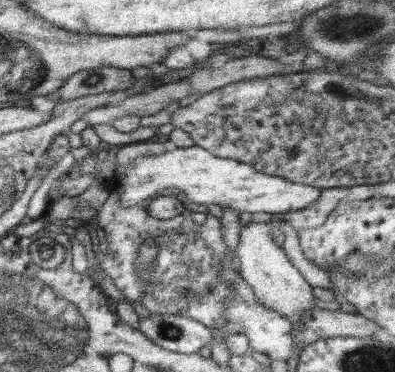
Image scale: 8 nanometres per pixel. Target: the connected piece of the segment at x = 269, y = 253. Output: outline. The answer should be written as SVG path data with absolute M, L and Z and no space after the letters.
M250 221L240 231L240 242L236 247L236 256L240 260L239 274L247 283L264 308L278 312L288 319L295 318L315 308L314 289L298 272L273 239L270 224Z

